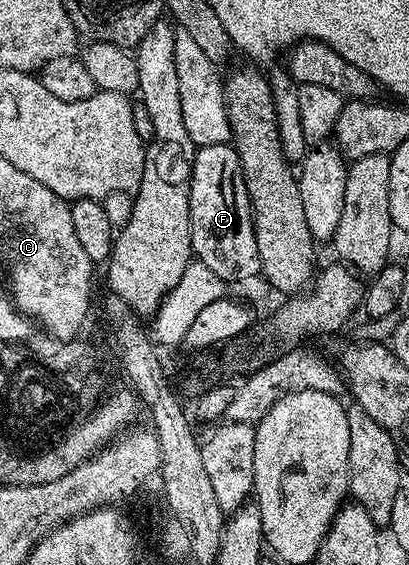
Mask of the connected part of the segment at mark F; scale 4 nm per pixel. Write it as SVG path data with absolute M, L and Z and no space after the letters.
M233 144L204 145L194 154L190 180L190 234L193 256L225 283L250 281L261 274L250 196Z

